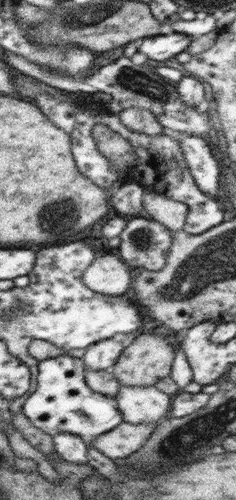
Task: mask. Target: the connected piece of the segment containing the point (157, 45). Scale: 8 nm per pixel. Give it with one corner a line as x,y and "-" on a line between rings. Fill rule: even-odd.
166,30
163,35
140,40
138,52
146,55
149,62
166,61
176,57
181,52
187,51
192,39
184,34

